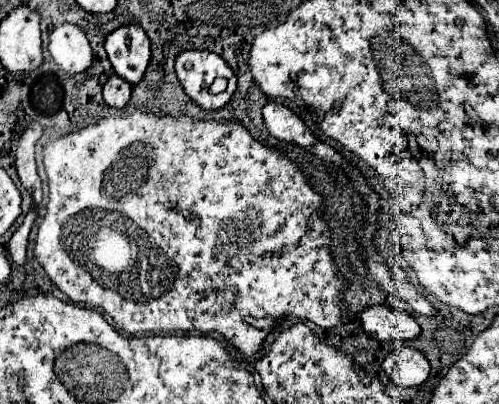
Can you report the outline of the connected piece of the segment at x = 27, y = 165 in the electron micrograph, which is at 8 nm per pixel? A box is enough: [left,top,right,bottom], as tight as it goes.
[16,123,42,205]

